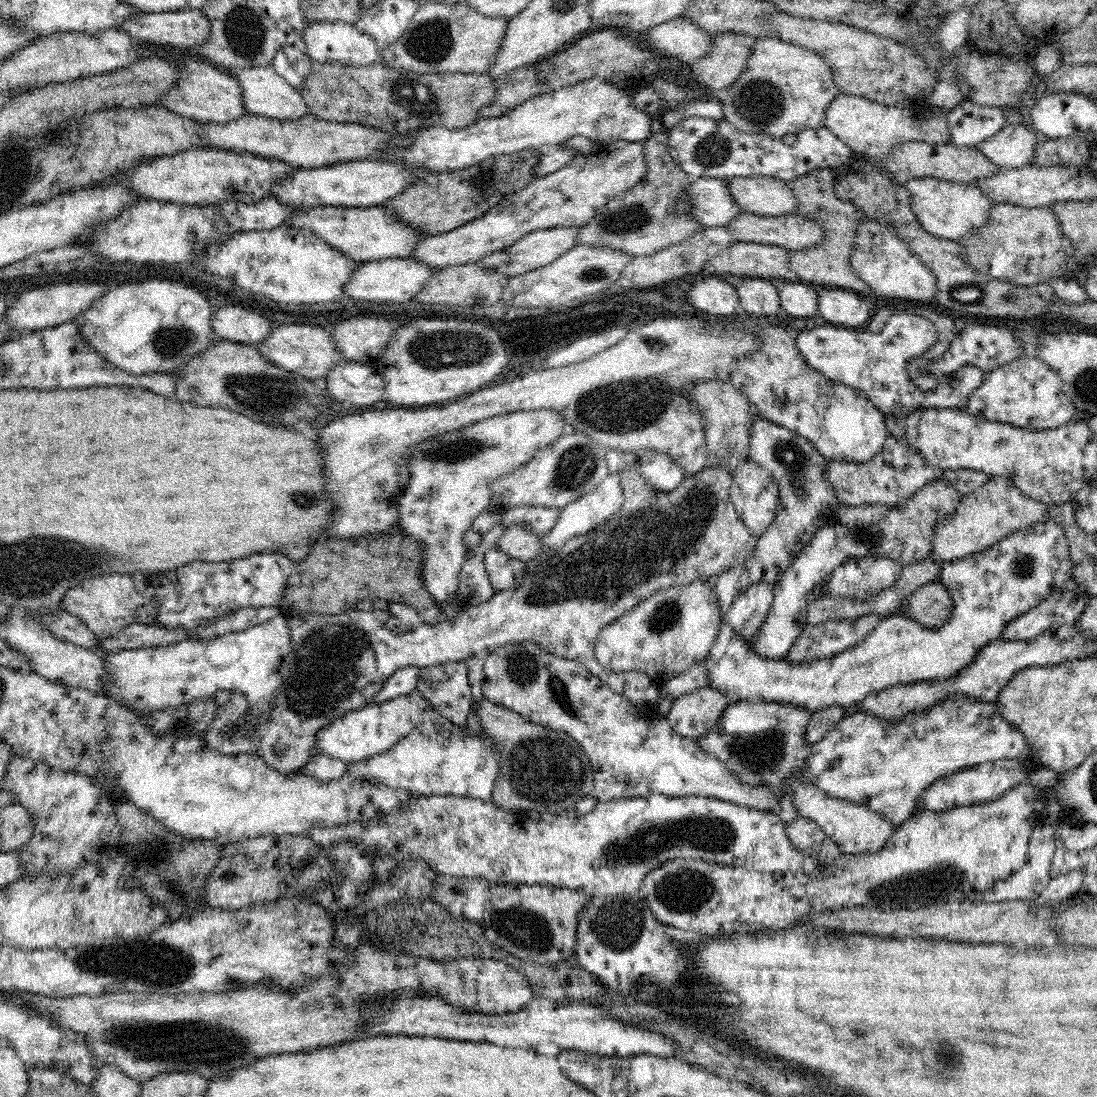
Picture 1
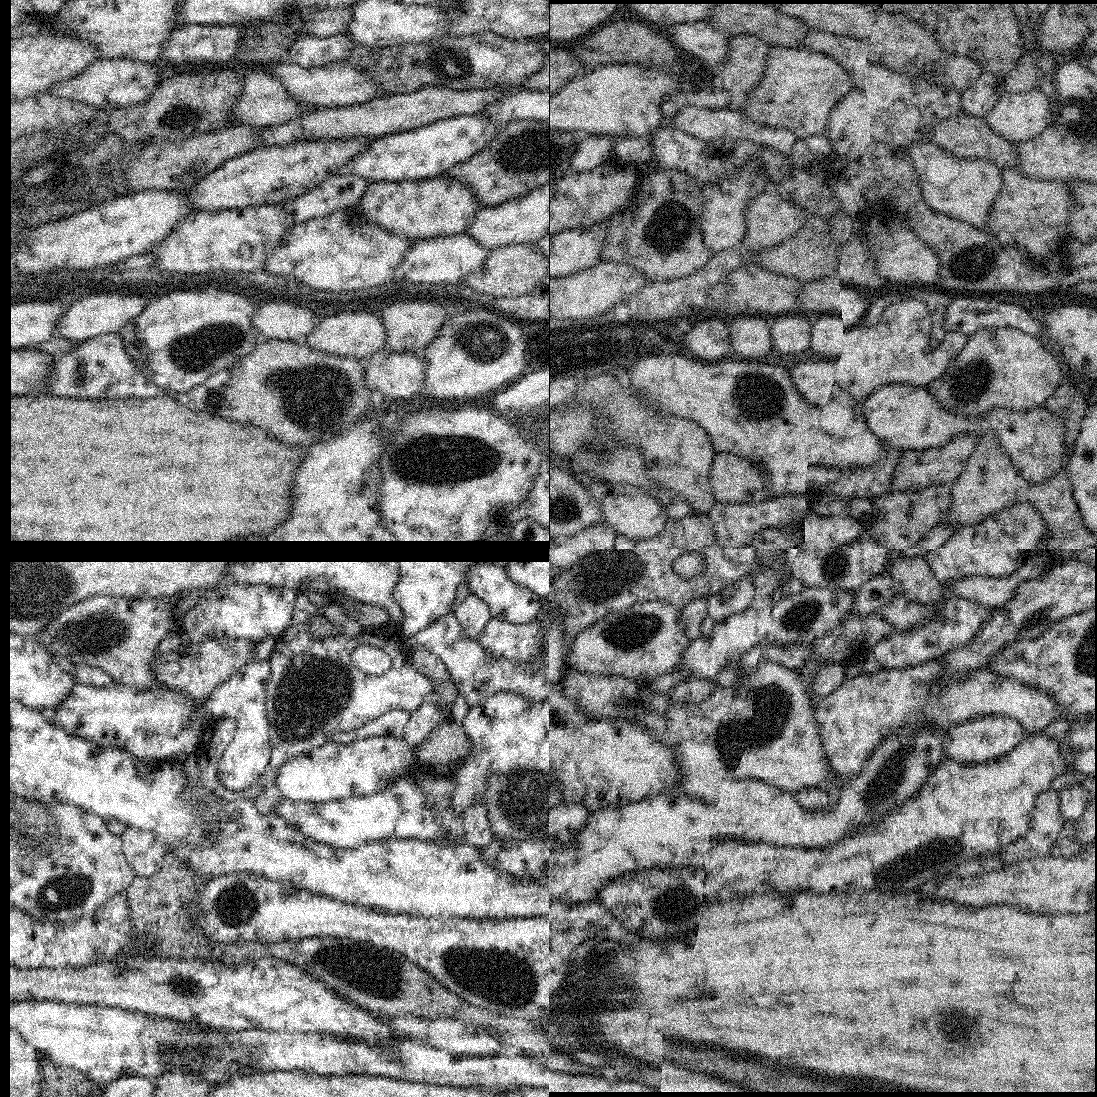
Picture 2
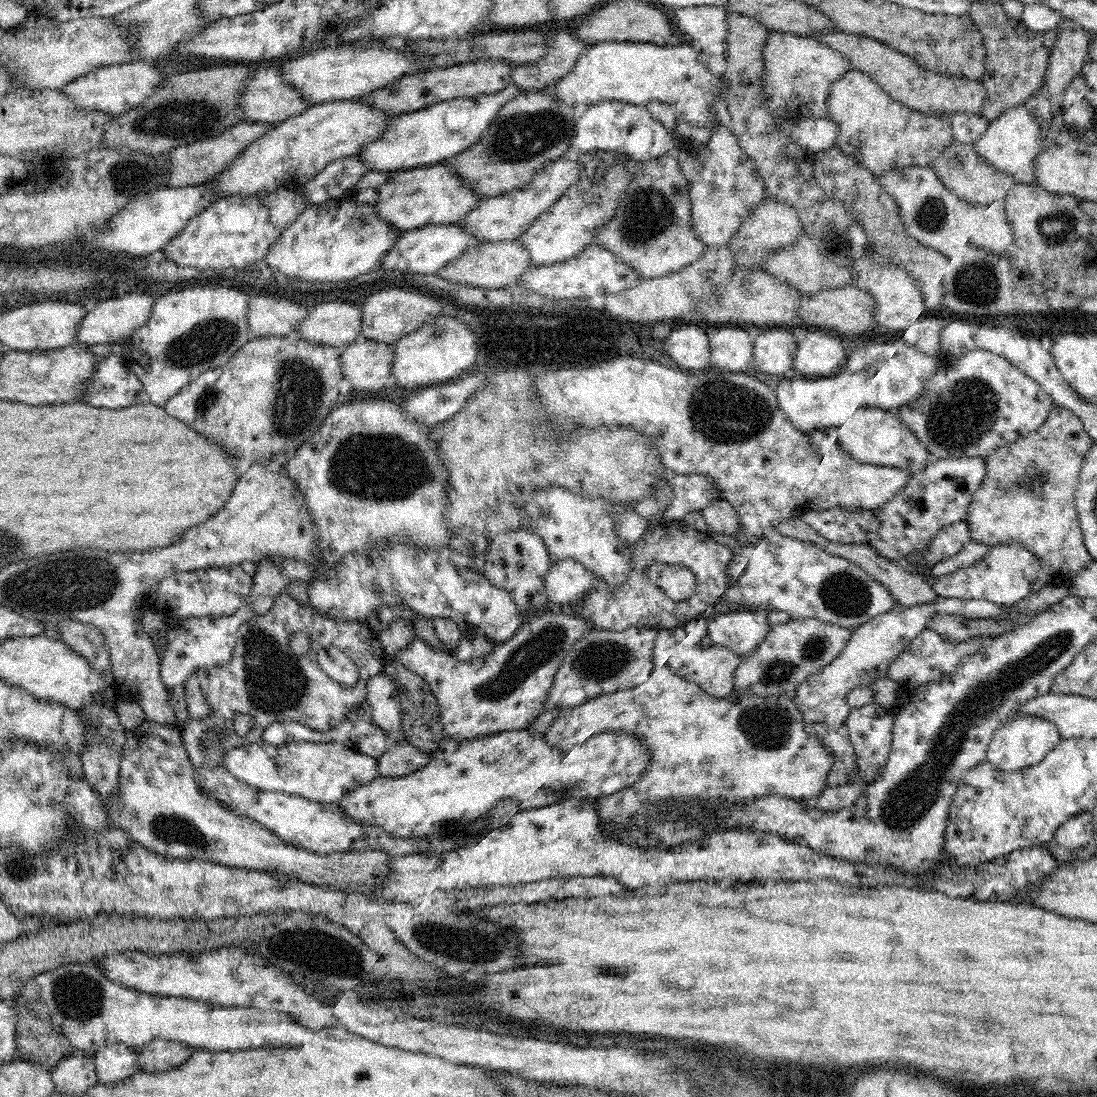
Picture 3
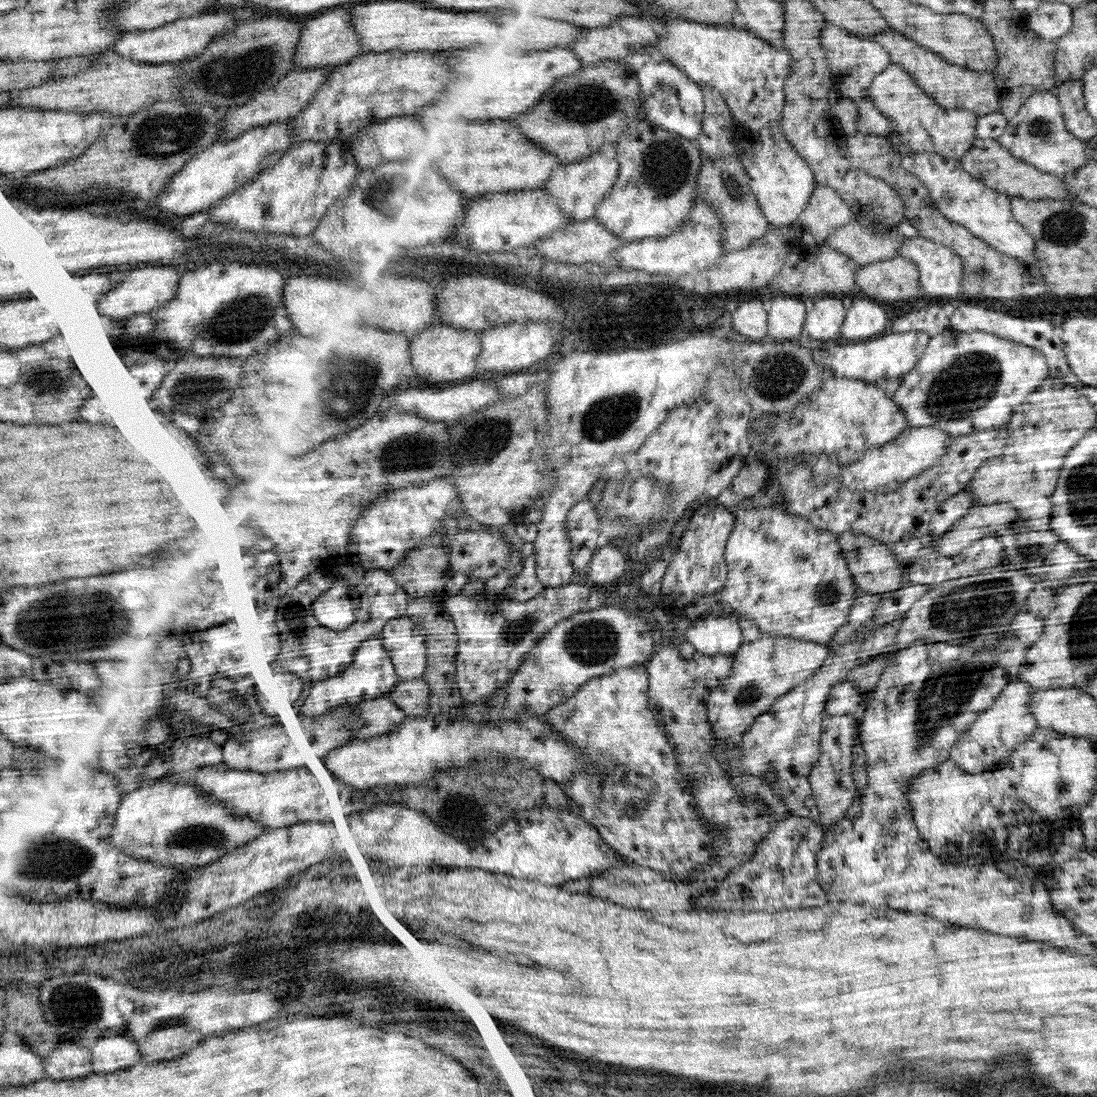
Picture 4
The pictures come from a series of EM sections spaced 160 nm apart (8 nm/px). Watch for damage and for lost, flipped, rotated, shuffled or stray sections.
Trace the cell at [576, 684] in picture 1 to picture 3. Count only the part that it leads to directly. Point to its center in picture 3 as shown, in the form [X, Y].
[466, 780]

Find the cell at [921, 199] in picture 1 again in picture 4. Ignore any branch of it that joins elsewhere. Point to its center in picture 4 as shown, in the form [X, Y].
[962, 199]

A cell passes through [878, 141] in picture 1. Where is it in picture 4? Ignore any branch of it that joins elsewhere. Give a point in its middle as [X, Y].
[921, 126]

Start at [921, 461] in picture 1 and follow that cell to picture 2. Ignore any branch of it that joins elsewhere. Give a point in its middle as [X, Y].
[734, 524]

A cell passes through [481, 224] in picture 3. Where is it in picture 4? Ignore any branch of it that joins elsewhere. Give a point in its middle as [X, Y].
[577, 189]

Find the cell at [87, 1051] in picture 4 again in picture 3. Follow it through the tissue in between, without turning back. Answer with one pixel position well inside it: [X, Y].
[73, 1077]

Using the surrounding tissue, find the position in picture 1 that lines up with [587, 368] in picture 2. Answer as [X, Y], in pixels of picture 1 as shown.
[592, 336]

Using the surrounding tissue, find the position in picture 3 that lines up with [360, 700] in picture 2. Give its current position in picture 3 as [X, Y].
[339, 709]

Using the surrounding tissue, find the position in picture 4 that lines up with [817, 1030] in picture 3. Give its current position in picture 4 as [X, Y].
[839, 1063]

